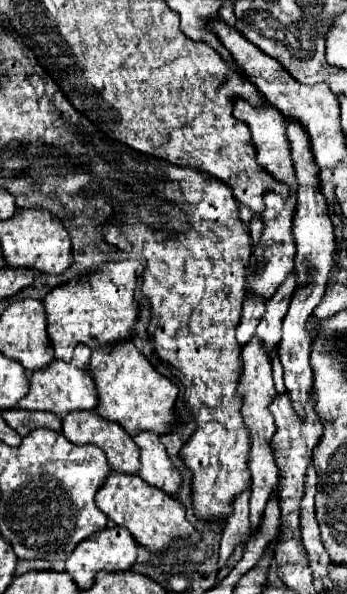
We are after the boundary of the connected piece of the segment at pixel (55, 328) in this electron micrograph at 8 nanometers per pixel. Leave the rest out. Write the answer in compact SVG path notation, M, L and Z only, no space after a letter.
M137 260L105 262L95 270L89 270L61 286L55 286L45 296L43 306L47 314L47 334L55 348L55 358L69 362L79 342L87 344L93 350L103 344L129 338L129 332L137 318L137 302L133 298L137 268Z

